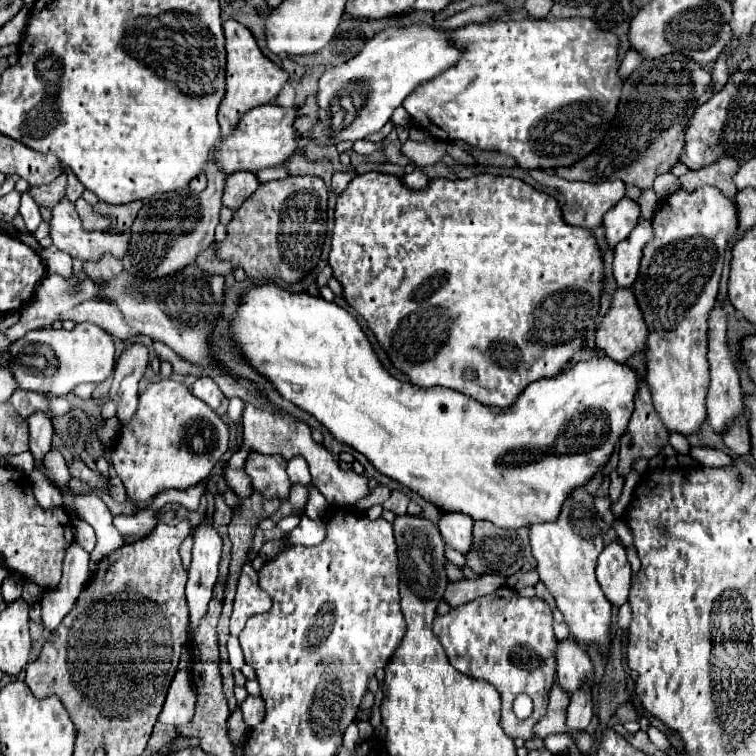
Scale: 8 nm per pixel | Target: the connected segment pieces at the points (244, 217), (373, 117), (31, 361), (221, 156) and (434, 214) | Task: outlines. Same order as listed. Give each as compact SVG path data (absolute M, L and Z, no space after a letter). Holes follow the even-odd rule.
M291 176L285 180L271 180L267 184L261 184L257 192L233 214L233 220L227 226L227 238L217 246L217 256L231 262L233 268L243 268L249 278L267 276L279 278L287 284L299 282L317 266L321 256L321 246L327 232L327 196L329 190L317 176Z
M413 24L405 28L393 26L377 32L353 60L327 70L319 78L317 124L307 134L307 140L311 140L317 146L335 146L337 142L343 140L355 142L365 138L367 134L379 132L389 122L393 110L401 106L401 102L419 84L445 72L449 66L453 66L459 60L459 56L461 50L449 42L449 32L435 30L433 26L425 26L425 24ZM351 82L365 84L365 104L357 110L353 122L345 120L343 108L335 98L339 84L351 84Z
M83 322L73 330L33 330L9 346L9 370L19 390L39 390L51 396L65 396L81 382L103 382L113 374L113 338L95 324Z
M263 104L247 110L239 118L239 124L233 128L233 132L215 146L213 158L217 168L221 168L225 174L235 174L239 170L259 172L263 168L281 166L297 150L299 134L293 128L293 120L295 108L281 108L277 104Z
M381 172L355 176L349 182L347 190L337 198L329 266L333 268L333 276L343 288L343 298L347 300L347 304L351 304L351 308L355 308L367 320L393 366L401 370L411 380L411 384L419 388L445 386L495 408L507 408L509 404L513 404L513 400L517 400L527 384L539 378L557 376L567 366L571 356L585 346L587 332L595 328L599 296L603 290L603 260L593 234L585 232L585 228L571 228L569 224L565 224L561 220L559 204L549 194L539 192L517 178L491 174L477 174L465 180L437 178L419 192L403 186L397 176Z

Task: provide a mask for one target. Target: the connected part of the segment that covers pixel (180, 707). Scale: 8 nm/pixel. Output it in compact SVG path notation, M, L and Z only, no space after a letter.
M179 670L169 686L163 710L159 714L159 722L179 726L187 724L195 712L195 688L191 684L191 676L185 670Z

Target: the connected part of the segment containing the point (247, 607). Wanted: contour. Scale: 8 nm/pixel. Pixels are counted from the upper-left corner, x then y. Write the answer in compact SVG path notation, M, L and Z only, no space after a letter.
M247 562L241 570L239 584L237 584L237 596L233 604L231 614L231 634L239 636L245 628L245 622L261 612L271 610L271 596L259 586L259 574L257 570Z

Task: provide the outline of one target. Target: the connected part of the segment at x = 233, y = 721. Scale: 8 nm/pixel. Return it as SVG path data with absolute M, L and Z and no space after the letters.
M239 708L229 716L229 738L233 744L243 744L245 740L245 732L247 732L247 724L243 722L243 716L239 712Z

